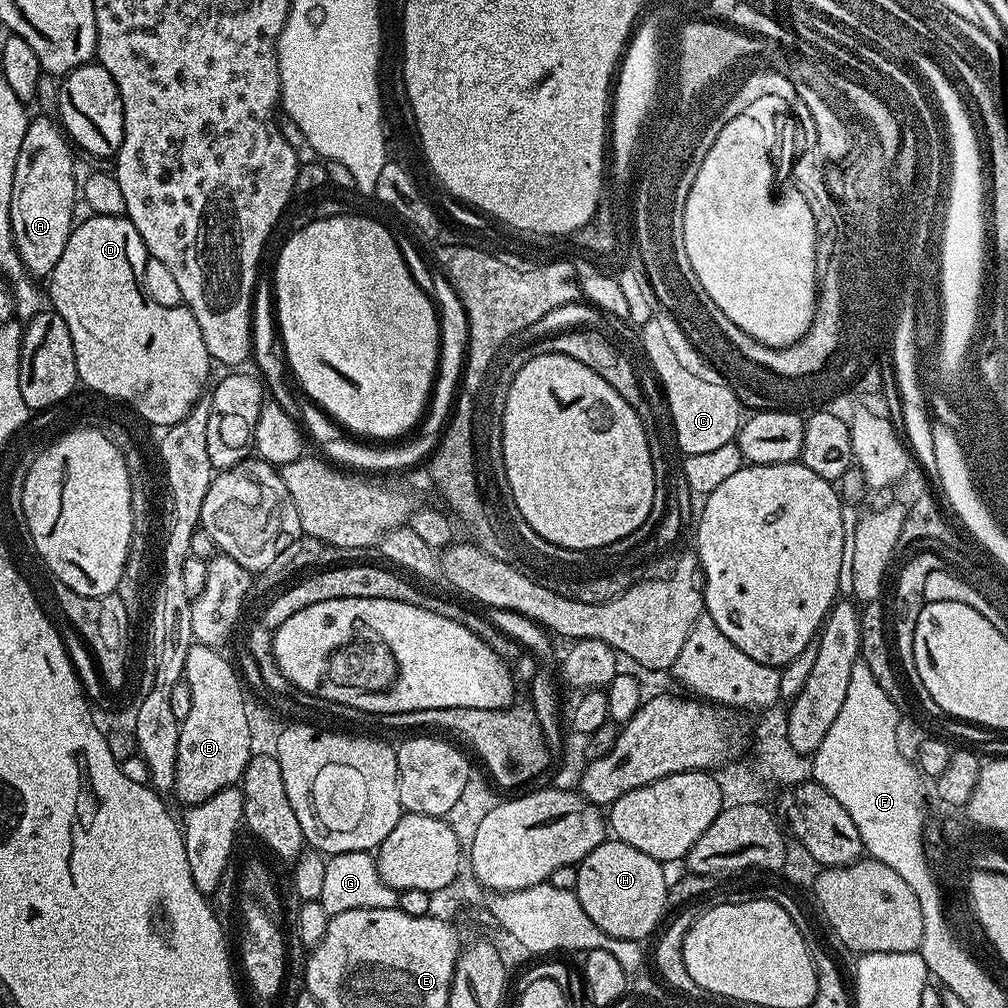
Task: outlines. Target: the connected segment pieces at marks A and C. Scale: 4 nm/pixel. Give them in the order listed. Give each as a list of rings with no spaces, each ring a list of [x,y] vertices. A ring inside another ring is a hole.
[[[44,116],[29,119],[26,138],[22,138],[22,150],[18,150],[10,190],[10,226],[16,254],[33,278],[52,275],[54,266],[58,266],[58,258],[62,258],[62,250],[66,250],[66,242],[77,219],[78,176],[76,180],[74,148],[61,125],[52,120]]]
[[[658,314],[658,332],[664,332],[664,336],[666,336],[666,350],[670,352],[670,356],[668,356],[670,360],[664,362],[662,354],[658,354],[658,350],[662,350],[660,342],[654,344],[654,346],[643,346],[642,352],[647,363],[651,364],[652,370],[657,374],[658,384],[662,389],[663,399],[666,401],[666,412],[671,419],[672,428],[676,431],[679,451],[685,457],[707,454],[720,446],[726,445],[726,443],[735,441],[742,423],[742,415],[740,416],[742,405],[734,394],[734,390],[729,386],[726,376],[718,370],[714,370],[711,364],[700,355],[700,351],[686,338],[686,334],[682,334],[682,330],[672,321],[671,316]],[[672,350],[678,352],[678,360],[672,360]]]

